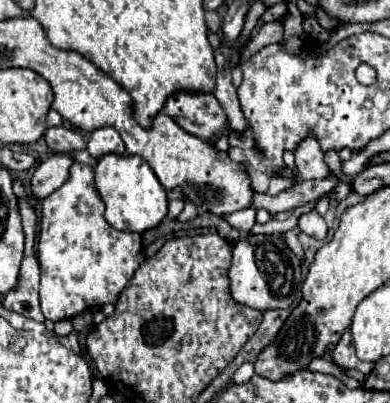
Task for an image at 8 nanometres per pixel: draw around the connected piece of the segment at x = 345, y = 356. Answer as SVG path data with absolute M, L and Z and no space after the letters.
M348 330L342 334L340 342L338 342L336 348L332 350L332 358L334 358L334 362L336 362L340 368L344 368L344 370L356 368L356 370L364 372L366 376L368 376L368 374L372 372L372 368L374 368L372 362L362 362L362 360L358 360L358 356L356 356L356 352L354 352L354 346L352 346L352 336L350 336Z

